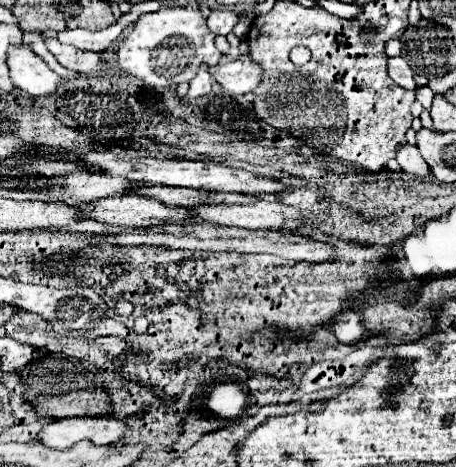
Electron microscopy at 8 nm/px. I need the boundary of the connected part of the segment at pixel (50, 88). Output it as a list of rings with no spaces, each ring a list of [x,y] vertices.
[[[20,43],[20,47],[8,49],[8,69],[12,83],[38,97],[38,95],[50,95],[62,85],[62,77],[58,77],[44,61],[32,51],[32,45]]]

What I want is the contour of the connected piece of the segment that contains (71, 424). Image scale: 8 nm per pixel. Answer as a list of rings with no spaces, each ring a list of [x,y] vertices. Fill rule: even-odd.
[[[66,417],[46,425],[40,433],[40,441],[54,449],[68,449],[80,439],[108,445],[118,443],[126,429],[128,425],[114,417]]]

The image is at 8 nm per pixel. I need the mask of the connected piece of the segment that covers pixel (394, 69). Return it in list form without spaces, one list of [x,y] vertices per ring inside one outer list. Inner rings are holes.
[[[390,57],[388,59],[388,73],[390,77],[404,89],[416,89],[414,83],[414,71],[408,67],[408,63],[402,57]]]

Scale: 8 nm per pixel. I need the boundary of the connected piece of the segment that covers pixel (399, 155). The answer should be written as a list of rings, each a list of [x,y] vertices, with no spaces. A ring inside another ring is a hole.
[[[402,143],[396,151],[396,161],[400,163],[400,167],[414,175],[414,177],[426,177],[430,173],[430,167],[428,163],[422,159],[420,151],[416,145],[410,145],[410,143]]]

